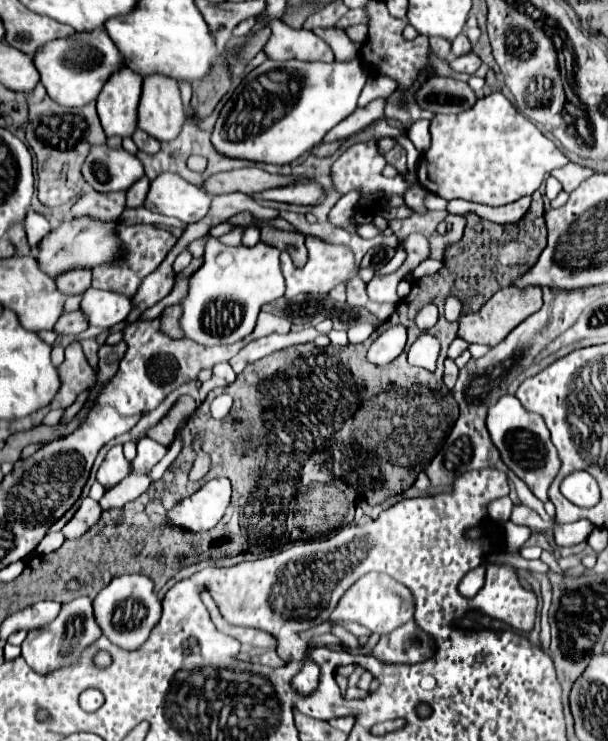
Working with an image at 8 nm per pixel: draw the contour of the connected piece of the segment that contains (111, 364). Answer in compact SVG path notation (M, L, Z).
M121 341L119 345L101 345L99 347L99 383L105 383L115 375L119 361L125 355L125 349L127 349L125 341Z

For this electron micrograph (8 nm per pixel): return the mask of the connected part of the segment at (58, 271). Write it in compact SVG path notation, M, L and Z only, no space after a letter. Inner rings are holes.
M89 217L69 219L53 229L45 239L41 239L35 259L51 279L71 271L73 267L93 269L99 263L113 263L113 259L121 259L121 241L117 235L113 235L113 227L117 227L117 223L101 223Z

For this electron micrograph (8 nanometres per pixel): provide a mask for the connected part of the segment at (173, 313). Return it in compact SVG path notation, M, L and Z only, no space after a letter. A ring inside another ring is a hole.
M171 305L171 307L167 307L167 309L163 311L163 315L161 315L161 329L163 329L169 337L179 339L179 337L183 337L183 331L181 331L179 321L181 321L181 307L179 307L179 305Z

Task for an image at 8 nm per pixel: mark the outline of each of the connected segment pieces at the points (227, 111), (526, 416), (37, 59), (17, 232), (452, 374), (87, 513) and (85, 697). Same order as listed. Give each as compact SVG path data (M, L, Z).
M267 59L243 79L239 91L233 91L221 109L211 133L213 149L229 155L229 159L287 165L311 151L327 131L357 109L365 81L367 73L361 59L349 63L305 63L297 59L277 63Z
M503 395L487 415L487 429L491 433L493 443L497 445L501 459L505 465L527 483L527 487L539 497L541 501L549 501L549 485L553 483L555 475L561 469L561 461L557 455L555 445L549 439L549 429L541 415L525 411L525 407L519 403L515 395Z
M77 31L65 39L53 39L53 43L45 43L37 55L33 55L33 63L39 71L39 81L47 89L47 93L63 107L83 107L89 101L95 101L107 77L123 67L123 57L119 49L113 45L109 35L101 31Z
M13 223L13 227L9 227L7 237L11 239L11 243L17 249L17 255L29 255L31 249L27 245L27 237L25 237L25 229L21 227L21 223Z
M447 359L447 361L445 361L445 385L447 385L449 389L455 385L457 373L459 373L459 367L455 365L455 361L453 361L453 359Z
M85 497L81 501L81 507L77 509L77 513L73 515L73 519L63 527L65 539L77 539L81 537L85 531L89 531L89 527L93 527L97 523L97 519L101 517L101 505L99 501Z
M97 689L97 695L91 695L88 691L84 691L79 697L79 705L85 711L97 711L104 703L103 694Z

